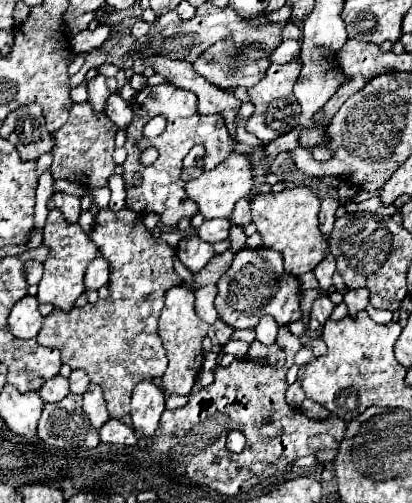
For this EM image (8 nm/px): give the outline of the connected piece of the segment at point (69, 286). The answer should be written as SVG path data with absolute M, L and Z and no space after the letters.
M51 209L47 215L47 223L43 229L43 245L49 249L49 255L45 259L45 273L39 281L39 303L51 303L61 311L71 311L77 297L85 293L85 269L91 263L93 257L97 257L99 249L91 243L91 239L85 235L85 231L79 227L79 223L65 223L59 209Z

